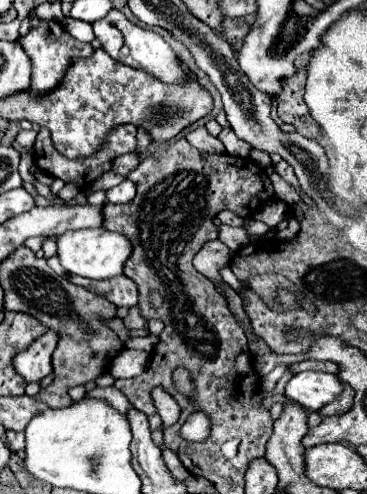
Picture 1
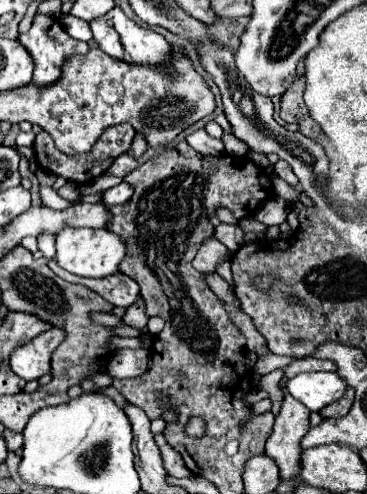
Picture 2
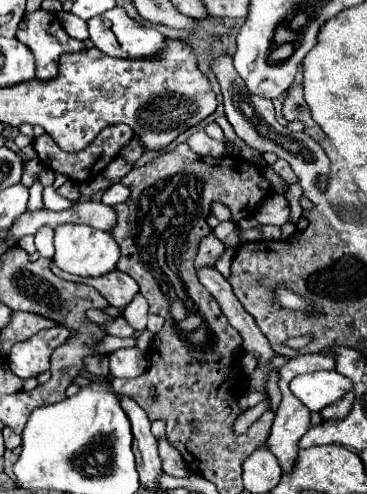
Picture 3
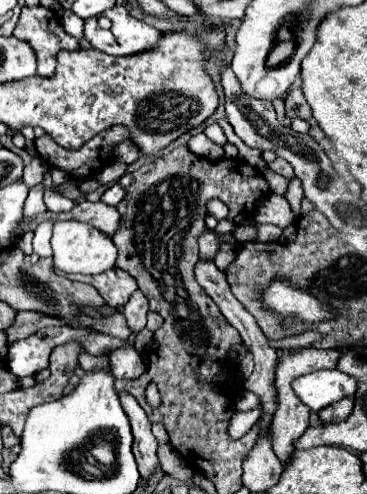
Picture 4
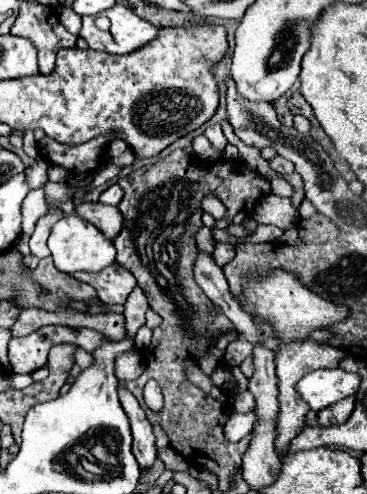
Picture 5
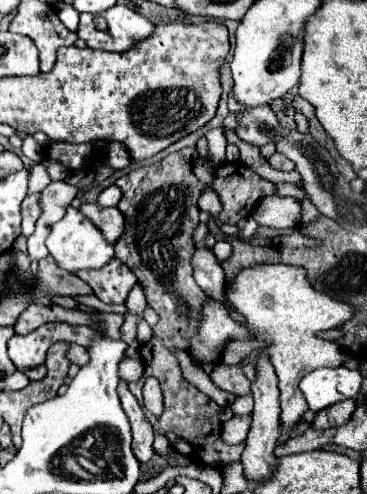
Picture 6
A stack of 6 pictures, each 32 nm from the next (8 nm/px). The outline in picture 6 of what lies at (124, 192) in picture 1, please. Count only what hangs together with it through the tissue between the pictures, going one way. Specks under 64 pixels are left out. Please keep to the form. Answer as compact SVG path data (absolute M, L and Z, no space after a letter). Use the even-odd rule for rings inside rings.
M112 184L112 186L108 186L106 190L100 192L98 204L102 204L102 206L116 206L120 202L120 198L122 198L122 190L116 184Z

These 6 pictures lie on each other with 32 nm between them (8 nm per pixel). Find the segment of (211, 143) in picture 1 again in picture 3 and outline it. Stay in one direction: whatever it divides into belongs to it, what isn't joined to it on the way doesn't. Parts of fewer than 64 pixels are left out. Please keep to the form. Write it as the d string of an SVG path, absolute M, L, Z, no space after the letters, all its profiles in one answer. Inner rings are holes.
M204 130L194 132L188 138L188 146L196 154L202 154L202 156L224 156L226 154L226 146L222 142L218 142L218 140L212 140Z

